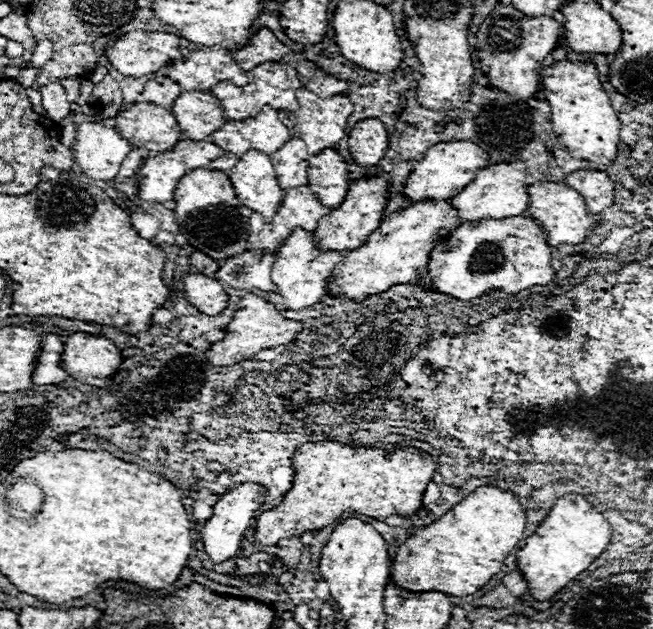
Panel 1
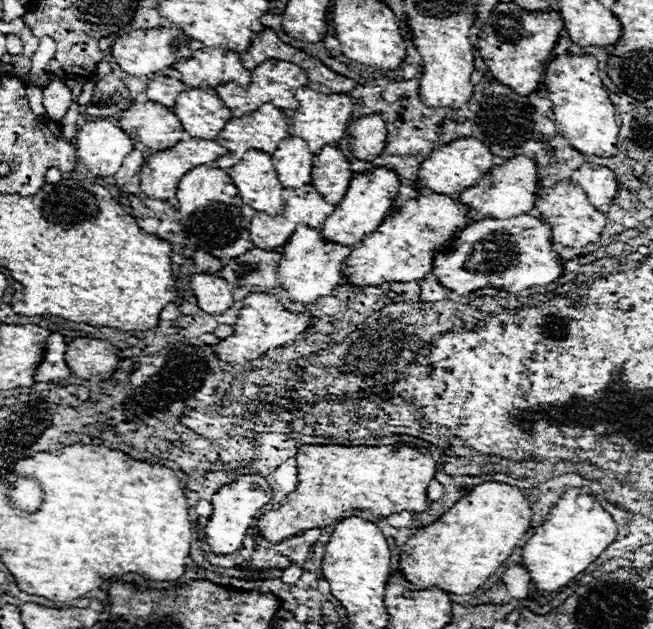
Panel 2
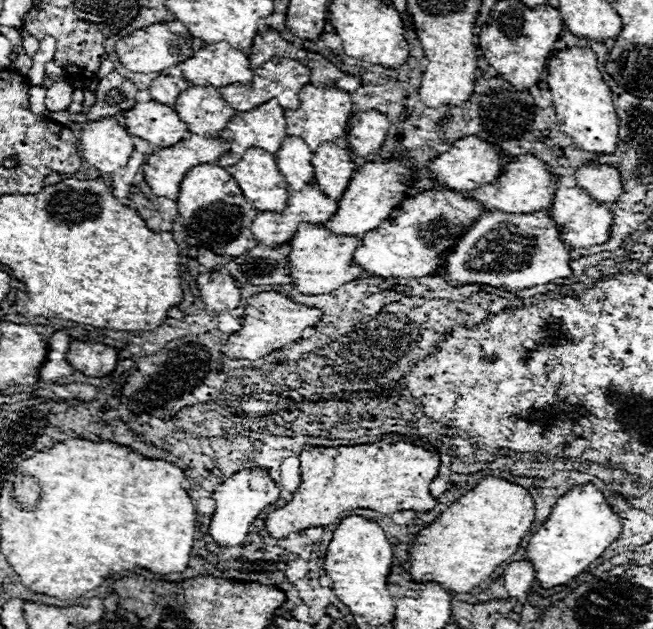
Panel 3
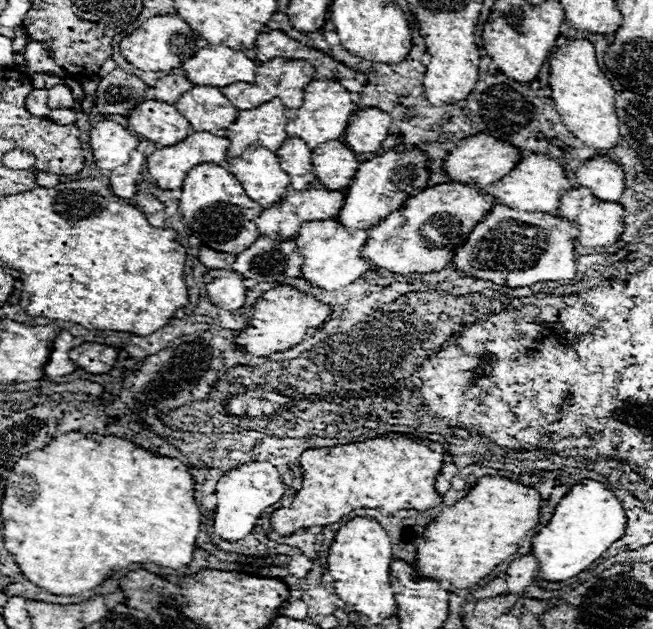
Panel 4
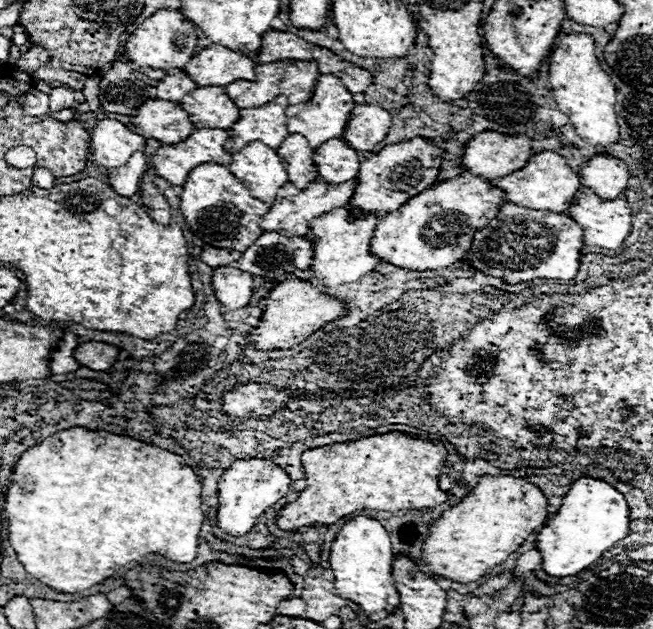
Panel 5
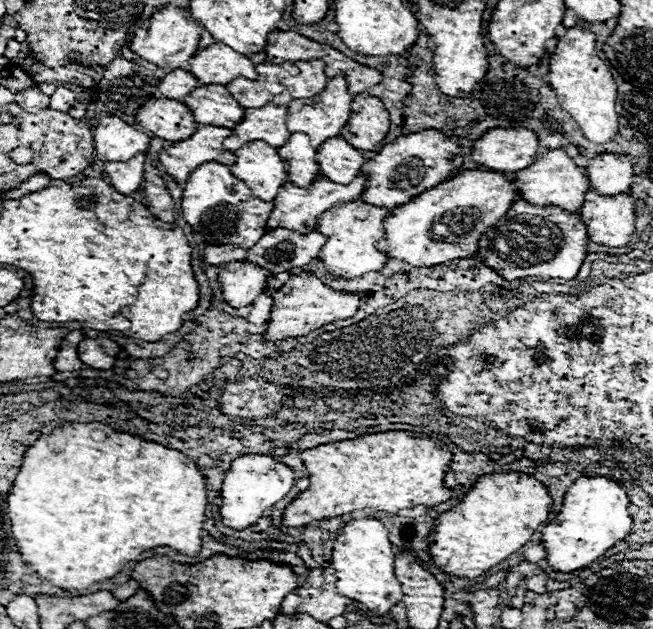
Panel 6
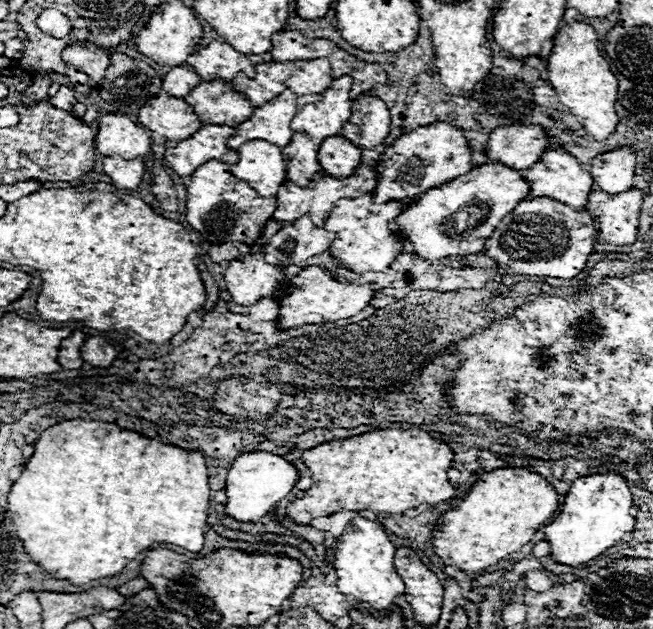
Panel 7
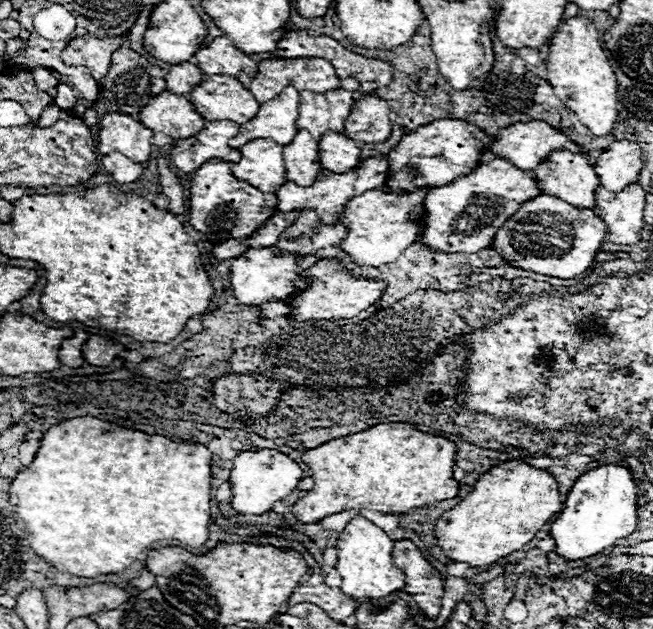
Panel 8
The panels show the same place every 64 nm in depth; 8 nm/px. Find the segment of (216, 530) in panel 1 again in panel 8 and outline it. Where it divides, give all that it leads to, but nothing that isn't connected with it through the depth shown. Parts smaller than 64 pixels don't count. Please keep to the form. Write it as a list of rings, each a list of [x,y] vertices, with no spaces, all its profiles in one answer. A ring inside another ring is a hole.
[[[248,450],[234,458],[234,468],[230,474],[232,482],[232,506],[240,514],[264,514],[272,508],[274,502],[286,498],[298,482],[304,478],[302,468],[288,458],[288,454],[282,454],[278,450]]]

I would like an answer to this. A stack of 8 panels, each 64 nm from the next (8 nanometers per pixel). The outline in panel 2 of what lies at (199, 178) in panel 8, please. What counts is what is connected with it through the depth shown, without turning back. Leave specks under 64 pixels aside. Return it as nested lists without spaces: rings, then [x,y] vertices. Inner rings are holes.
[[[210,166],[192,168],[192,172],[188,172],[180,180],[176,200],[178,200],[176,210],[180,224],[184,226],[188,238],[194,240],[198,248],[210,252],[220,260],[242,256],[244,252],[254,248],[248,228],[256,210],[248,208],[248,204],[240,200],[238,188],[222,168],[210,168]]]

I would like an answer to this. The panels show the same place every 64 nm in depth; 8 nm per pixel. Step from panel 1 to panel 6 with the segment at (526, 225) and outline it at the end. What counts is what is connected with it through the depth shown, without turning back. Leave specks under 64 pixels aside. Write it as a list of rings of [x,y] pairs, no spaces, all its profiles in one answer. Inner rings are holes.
[[[518,200],[510,206],[506,216],[480,238],[480,250],[474,256],[482,258],[506,280],[528,276],[572,280],[584,264],[588,242],[588,230],[580,214],[572,214],[550,204],[540,208],[526,200]]]

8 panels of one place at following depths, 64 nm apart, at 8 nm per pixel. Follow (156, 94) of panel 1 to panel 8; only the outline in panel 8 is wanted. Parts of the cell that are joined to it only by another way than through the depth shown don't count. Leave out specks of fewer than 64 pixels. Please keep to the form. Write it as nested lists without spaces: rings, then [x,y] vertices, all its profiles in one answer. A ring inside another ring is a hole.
[[[192,62],[178,64],[178,66],[172,66],[172,70],[166,74],[166,88],[170,92],[188,96],[202,80],[204,80],[204,74],[200,74],[200,68],[196,68],[196,64]]]

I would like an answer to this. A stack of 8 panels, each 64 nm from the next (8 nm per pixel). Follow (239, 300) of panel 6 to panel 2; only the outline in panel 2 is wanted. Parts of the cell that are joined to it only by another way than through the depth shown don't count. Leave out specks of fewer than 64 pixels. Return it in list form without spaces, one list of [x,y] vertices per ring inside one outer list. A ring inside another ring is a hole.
[[[194,274],[190,278],[192,292],[198,300],[200,310],[208,314],[224,314],[234,304],[232,284],[228,284],[222,276],[214,274]]]

